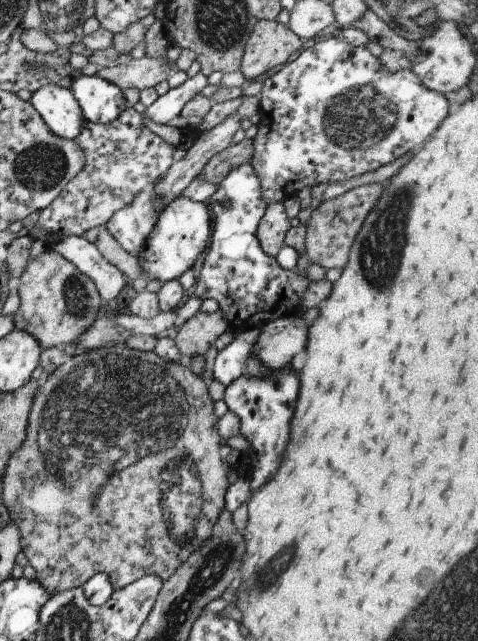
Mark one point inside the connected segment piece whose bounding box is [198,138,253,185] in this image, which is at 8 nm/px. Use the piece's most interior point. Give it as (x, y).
(236, 154)

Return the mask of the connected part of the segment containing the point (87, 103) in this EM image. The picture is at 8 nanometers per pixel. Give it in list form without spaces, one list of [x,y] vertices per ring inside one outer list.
[[[74,75],[70,90],[85,121],[105,124],[125,108],[122,91],[97,76]]]

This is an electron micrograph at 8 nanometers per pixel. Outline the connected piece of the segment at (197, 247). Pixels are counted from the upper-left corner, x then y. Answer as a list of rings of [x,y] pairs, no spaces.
[[[181,196],[174,198],[159,212],[153,228],[136,254],[141,275],[162,283],[179,278],[195,264],[197,256],[210,239],[211,231],[212,220],[207,204],[196,203]]]

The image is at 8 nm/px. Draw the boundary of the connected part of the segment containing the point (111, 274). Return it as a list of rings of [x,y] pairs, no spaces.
[[[84,236],[63,237],[48,248],[64,256],[77,270],[93,281],[102,305],[118,297],[126,282],[125,277],[116,266],[109,264]]]

